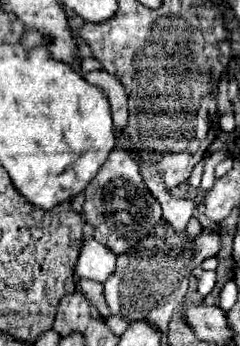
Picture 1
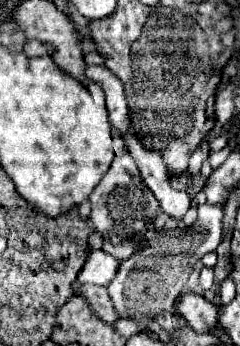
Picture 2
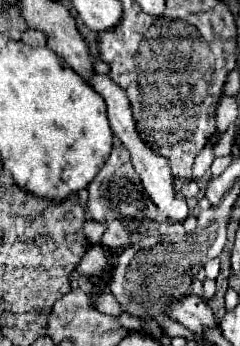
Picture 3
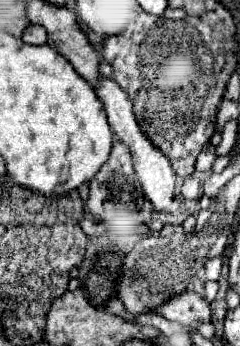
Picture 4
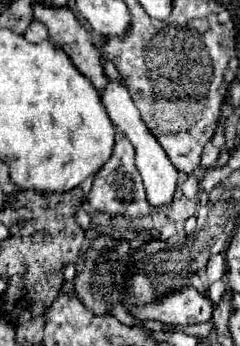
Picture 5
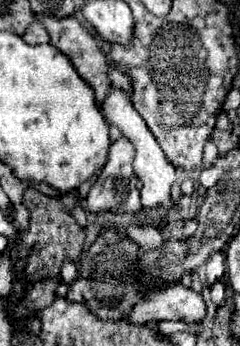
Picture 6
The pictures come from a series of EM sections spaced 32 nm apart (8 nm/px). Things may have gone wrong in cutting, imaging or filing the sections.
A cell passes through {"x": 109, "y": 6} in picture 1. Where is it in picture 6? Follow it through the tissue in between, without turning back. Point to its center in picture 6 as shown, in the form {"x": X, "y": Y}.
{"x": 113, "y": 19}

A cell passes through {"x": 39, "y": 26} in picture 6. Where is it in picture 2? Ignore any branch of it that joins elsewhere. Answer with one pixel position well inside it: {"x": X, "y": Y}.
{"x": 33, "y": 49}

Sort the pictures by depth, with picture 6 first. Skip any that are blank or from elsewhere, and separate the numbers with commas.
6, 5, 4, 3, 2, 1

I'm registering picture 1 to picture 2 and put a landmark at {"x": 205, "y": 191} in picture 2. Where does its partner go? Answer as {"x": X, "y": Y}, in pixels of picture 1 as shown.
{"x": 206, "y": 202}

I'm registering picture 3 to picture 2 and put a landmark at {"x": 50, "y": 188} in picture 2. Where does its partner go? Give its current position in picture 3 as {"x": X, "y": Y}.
{"x": 48, "y": 180}

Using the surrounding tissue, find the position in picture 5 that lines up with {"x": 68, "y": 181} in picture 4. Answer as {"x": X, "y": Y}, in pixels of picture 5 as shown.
{"x": 70, "y": 180}

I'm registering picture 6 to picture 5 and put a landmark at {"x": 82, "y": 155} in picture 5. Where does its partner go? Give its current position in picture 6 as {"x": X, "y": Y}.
{"x": 78, "y": 158}

